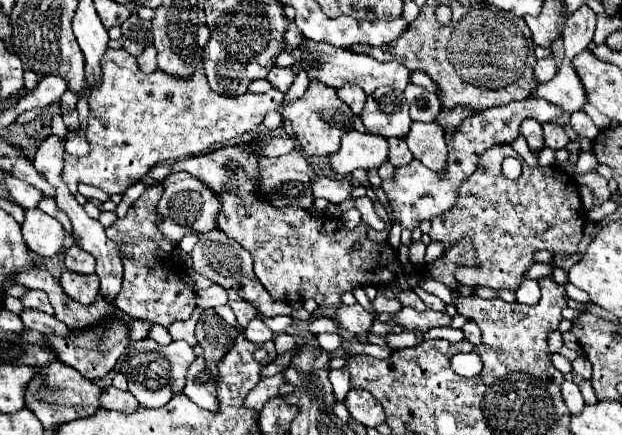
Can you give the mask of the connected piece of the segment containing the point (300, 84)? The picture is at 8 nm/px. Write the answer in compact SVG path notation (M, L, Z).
M307 67L299 69L299 75L297 75L297 79L295 79L293 87L285 93L285 103L287 103L289 99L295 99L297 95L303 95L303 91L307 89L307 85L309 85L309 83L311 83L311 79L307 77Z

